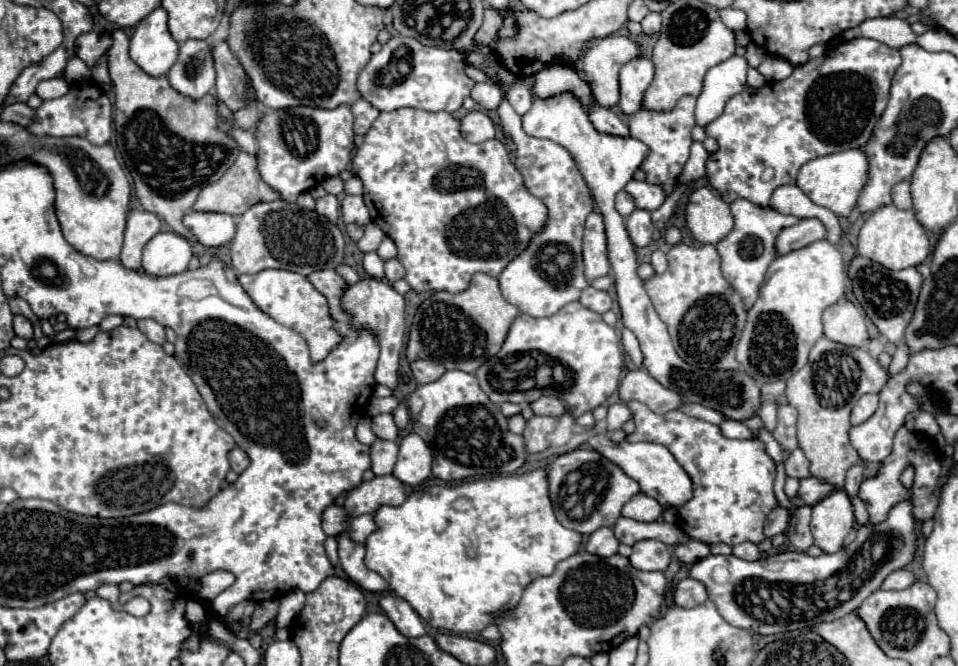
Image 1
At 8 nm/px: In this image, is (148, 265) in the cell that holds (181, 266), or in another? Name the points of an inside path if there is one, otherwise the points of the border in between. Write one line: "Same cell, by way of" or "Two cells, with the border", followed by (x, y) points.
Same cell, by way of (177, 260)

